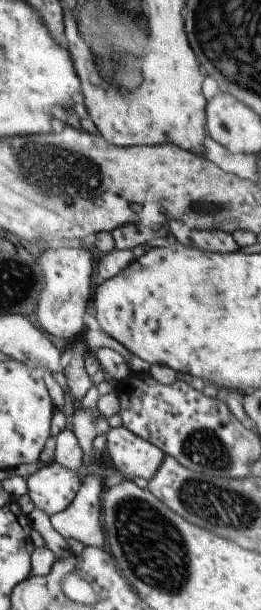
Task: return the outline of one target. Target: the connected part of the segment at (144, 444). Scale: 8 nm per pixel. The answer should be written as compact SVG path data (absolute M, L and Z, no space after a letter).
M119 426L107 433L108 462L116 467L125 479L142 477L148 482L159 472L167 453L132 433L131 429Z

